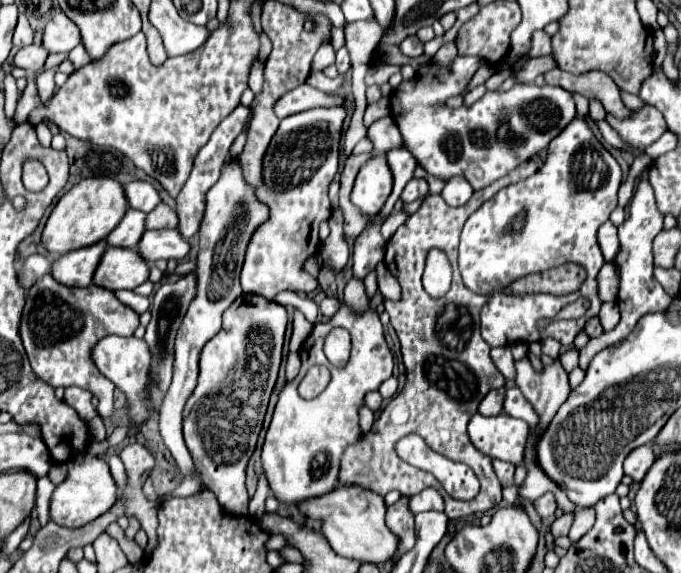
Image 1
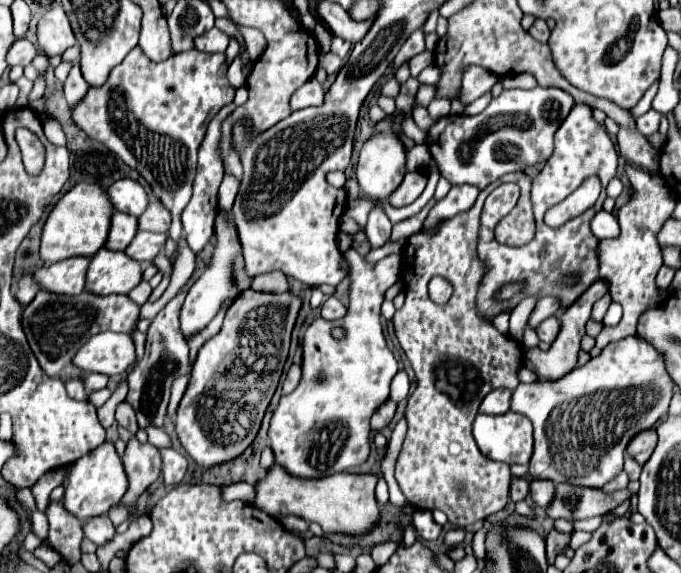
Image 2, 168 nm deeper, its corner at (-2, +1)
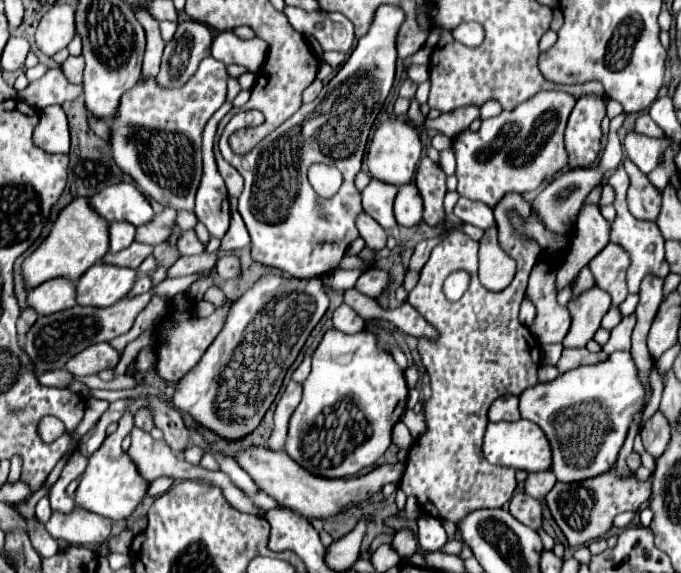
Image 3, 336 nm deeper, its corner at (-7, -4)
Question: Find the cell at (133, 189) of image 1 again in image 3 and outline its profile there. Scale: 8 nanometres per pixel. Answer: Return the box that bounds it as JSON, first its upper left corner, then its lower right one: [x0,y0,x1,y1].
[88,183,154,227]

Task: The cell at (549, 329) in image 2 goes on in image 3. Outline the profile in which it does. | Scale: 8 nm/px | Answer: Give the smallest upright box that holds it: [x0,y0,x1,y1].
[528,263,570,343]

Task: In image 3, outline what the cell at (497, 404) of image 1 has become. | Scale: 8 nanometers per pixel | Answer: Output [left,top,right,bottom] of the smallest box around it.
[488,395,520,421]

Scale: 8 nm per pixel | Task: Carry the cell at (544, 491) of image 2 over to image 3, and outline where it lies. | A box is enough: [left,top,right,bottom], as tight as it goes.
[524,471,556,499]

